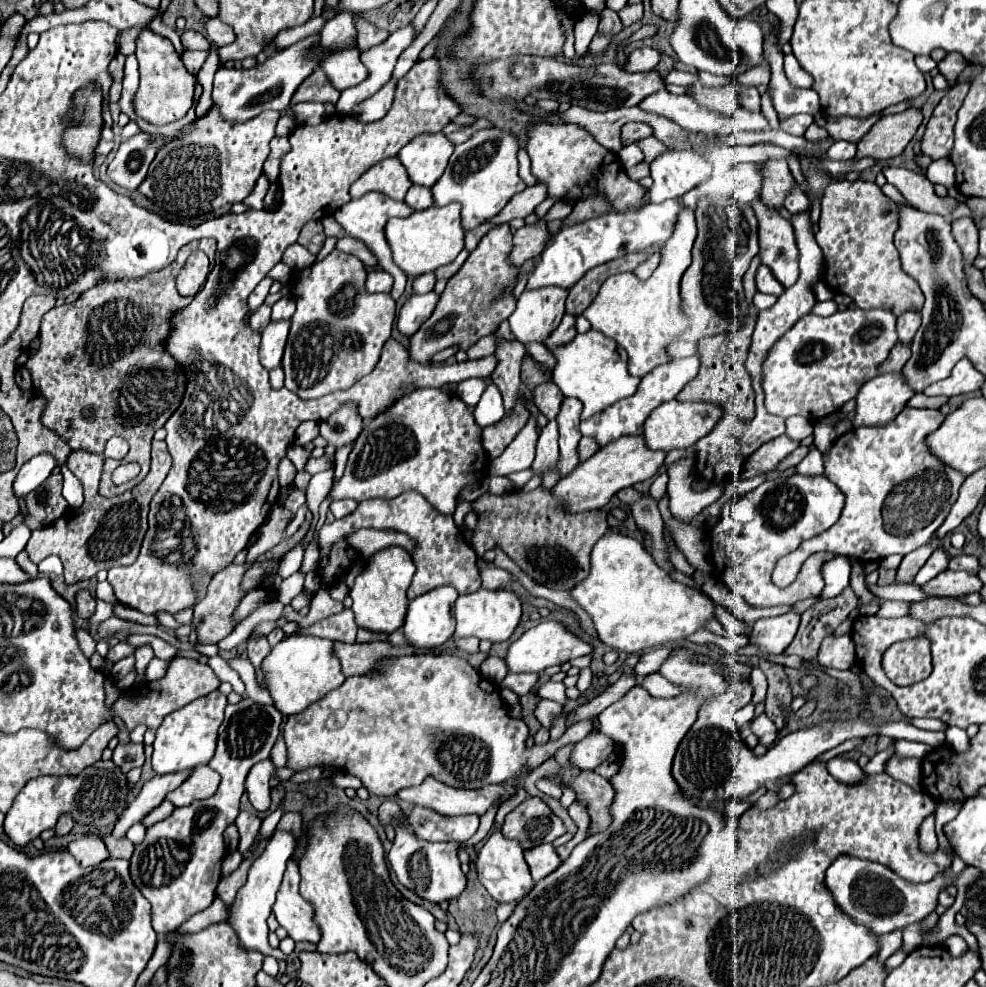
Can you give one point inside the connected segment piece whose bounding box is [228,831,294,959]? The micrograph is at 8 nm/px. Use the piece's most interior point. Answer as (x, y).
(253, 903)

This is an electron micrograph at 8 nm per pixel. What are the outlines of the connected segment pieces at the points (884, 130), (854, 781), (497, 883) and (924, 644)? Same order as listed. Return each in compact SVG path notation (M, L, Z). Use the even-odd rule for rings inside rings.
M906 109L896 115L884 115L860 141L856 157L872 157L872 159L890 159L902 153L902 149L916 135L922 125L920 109Z
M840 757L828 761L826 767L828 767L828 771L832 773L832 777L836 777L836 779L838 779L840 783L844 783L844 785L858 785L858 783L862 783L864 777L866 777L866 773L858 767L858 763L854 763L854 761L844 761L844 759L840 759Z
M490 831L490 835L486 837L484 845L476 855L474 869L476 869L478 881L486 887L486 891L496 901L520 901L534 885L528 865L524 863L520 843L516 843L516 839L506 839L500 831Z
M920 635L916 639L894 643L884 651L882 667L896 685L912 685L926 679L932 673L930 639Z

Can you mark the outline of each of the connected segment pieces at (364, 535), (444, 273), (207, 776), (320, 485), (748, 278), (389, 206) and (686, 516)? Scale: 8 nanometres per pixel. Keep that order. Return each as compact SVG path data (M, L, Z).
M358 529L352 535L348 535L346 541L362 557L370 557L370 551L374 551L374 547L388 547L388 545L402 545L404 549L408 549L412 553L412 545L414 545L410 535L406 535L402 531L392 531L392 529L386 529L386 531L382 531L382 529Z
M462 249L460 251L460 255L452 261L452 263L448 263L448 265L444 265L444 267L438 267L436 271L434 271L434 275L436 275L436 281L448 281L462 265L464 265L464 261L466 261L466 257L468 257L468 251L466 249Z
M196 767L196 771L192 771L190 777L180 787L170 791L166 795L166 799L170 803L174 803L176 807L182 807L196 799L206 799L208 795L212 795L216 791L218 783L220 783L220 775L214 769Z
M334 467L313 475L306 489L306 503L313 513L310 529L315 528L319 519L319 506L327 496L333 482Z
M756 257L756 259L752 259L752 263L750 263L750 267L748 267L746 275L744 275L744 293L746 293L746 301L752 305L752 309L754 309L752 297L754 297L754 293L756 293L754 275L756 275L756 269L758 269L758 265L760 265L760 259L758 259L758 257Z
M374 191L362 195L360 199L348 201L346 205L342 205L334 213L336 221L344 227L344 231L350 237L356 237L356 239L364 241L366 247L376 255L376 259L378 259L379 265L382 265L382 269L386 269L393 276L394 285L390 295L394 300L399 299L403 294L407 283L407 276L392 263L392 257L390 257L390 251L388 251L388 243L386 243L386 237L384 237L384 225L392 217L408 217L410 213L412 213L412 209L404 201L394 201L394 199L388 199L386 195L380 195L380 193L374 193Z
M682 457L676 463L672 463L668 467L668 477L670 477L668 481L670 513L684 523L690 523L692 517L696 517L704 507L718 501L726 491L726 485L712 485L702 493L692 491L690 483L696 477L692 457Z

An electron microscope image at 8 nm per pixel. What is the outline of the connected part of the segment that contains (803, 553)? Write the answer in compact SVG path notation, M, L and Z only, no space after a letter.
M904 407L888 427L858 427L838 437L822 459L824 475L846 495L842 515L830 529L778 561L772 574L774 584L782 588L790 585L810 553L827 551L880 561L892 553L908 555L928 543L946 519L964 481L964 475L944 467L924 445L924 437L942 421L944 415L938 409Z

